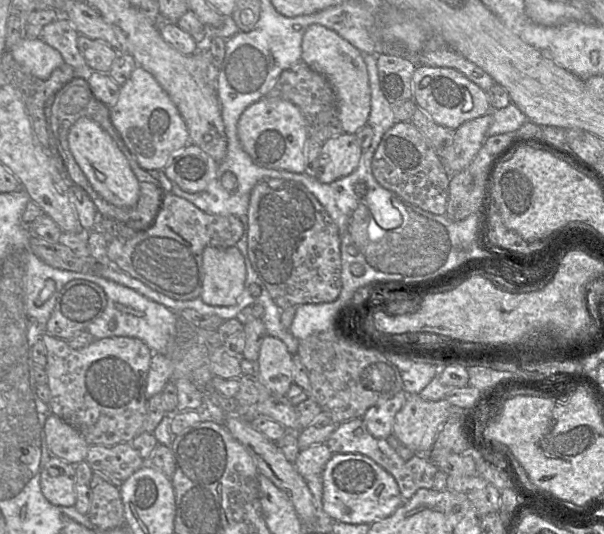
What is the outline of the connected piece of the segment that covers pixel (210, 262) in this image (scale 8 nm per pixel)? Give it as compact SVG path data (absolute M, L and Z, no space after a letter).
M206 247L202 253L204 271L200 299L210 306L233 306L239 301L246 281L246 264L236 247Z

